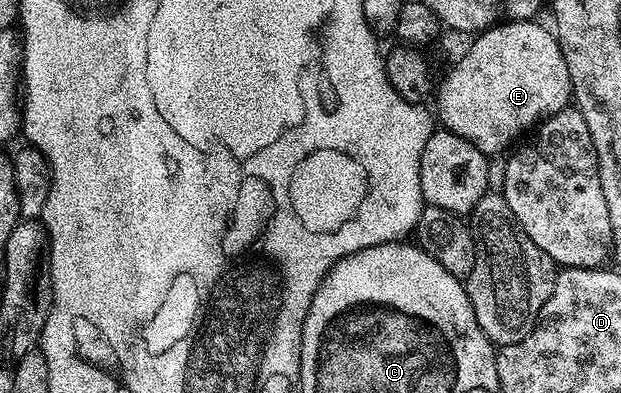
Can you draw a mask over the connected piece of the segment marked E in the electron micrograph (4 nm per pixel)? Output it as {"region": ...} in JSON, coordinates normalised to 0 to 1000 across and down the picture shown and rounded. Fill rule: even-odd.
{"region":[[[820,48],[815,56],[815,64],[800,59],[770,81],[757,102],[763,104],[757,109],[755,127],[731,160],[729,178],[712,206],[709,198],[700,226],[702,305],[723,336],[752,354],[752,364],[758,364],[773,389],[783,394],[812,392],[844,328],[857,331],[878,300],[911,275],[918,265],[923,234],[913,160],[907,150],[895,81],[889,71],[876,74],[865,48]]]}

